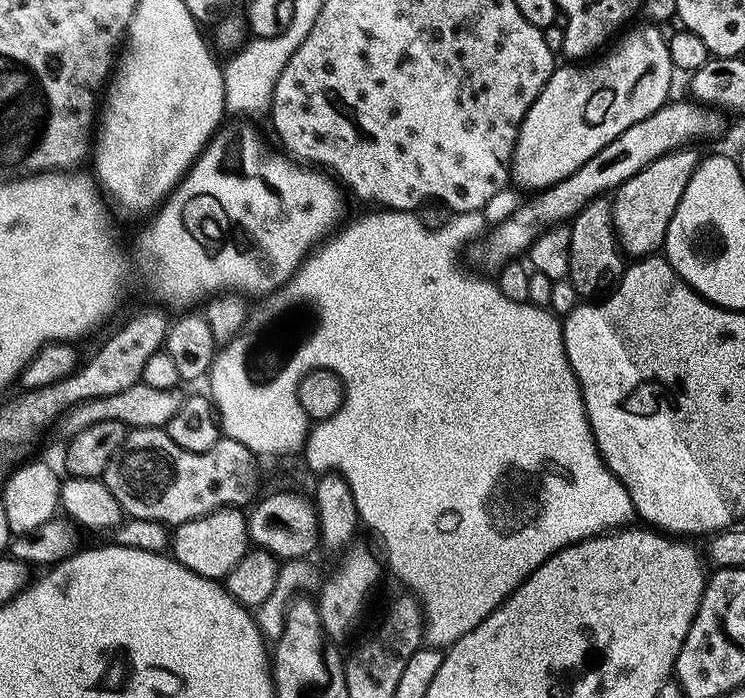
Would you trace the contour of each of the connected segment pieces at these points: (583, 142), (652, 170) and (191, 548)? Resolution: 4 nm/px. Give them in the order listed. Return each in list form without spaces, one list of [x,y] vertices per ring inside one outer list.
[[[629,27],[596,58],[601,60],[568,62],[565,68],[557,67],[553,71],[520,124],[510,165],[513,185],[543,190],[557,184],[590,162],[598,150],[621,136],[634,122],[653,116],[669,103],[668,91],[674,75],[669,41],[659,32],[659,27],[646,27]]]
[[[684,154],[660,156],[615,189],[611,197],[613,200],[610,200],[612,224],[616,227],[616,238],[621,249],[629,257],[643,258],[663,249],[670,218],[675,214],[684,188],[690,182],[692,171],[698,163],[697,157],[680,155]]]
[[[239,507],[219,508],[202,518],[175,525],[170,536],[170,552],[179,564],[217,582],[223,581],[249,551],[248,517]]]

